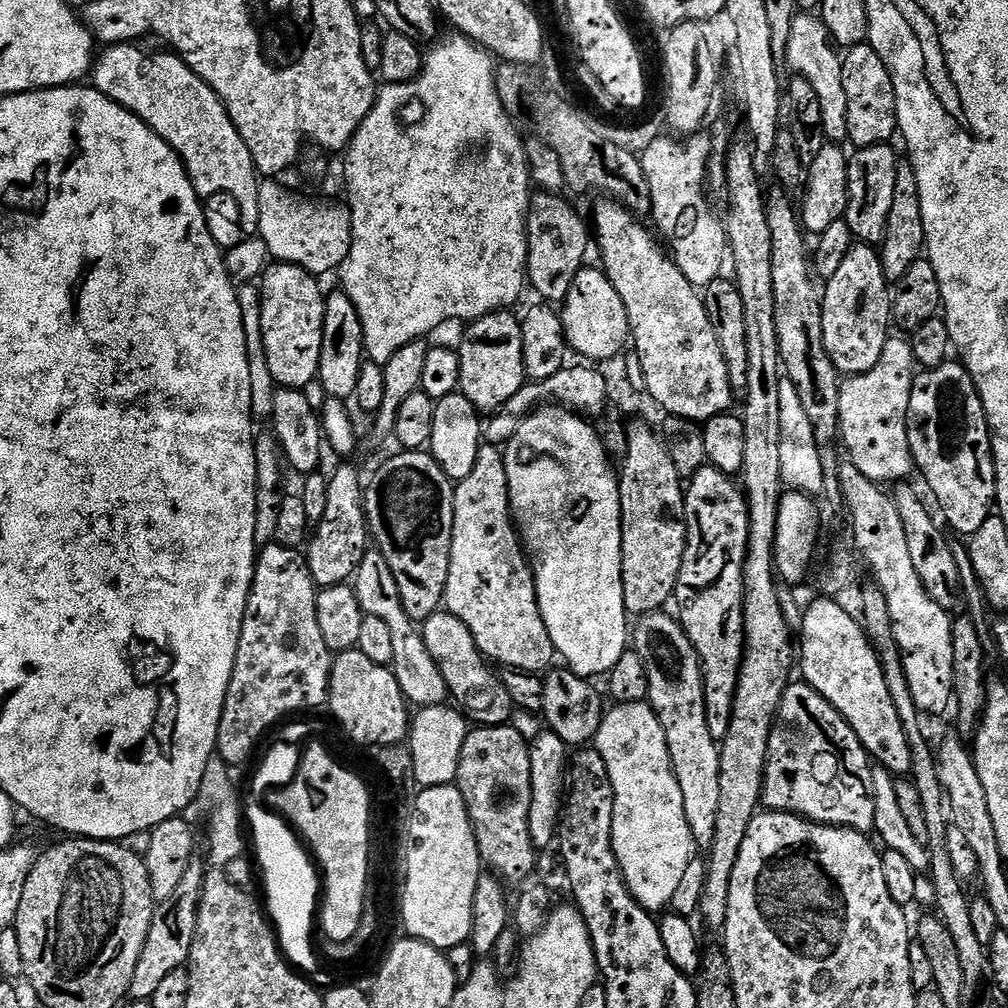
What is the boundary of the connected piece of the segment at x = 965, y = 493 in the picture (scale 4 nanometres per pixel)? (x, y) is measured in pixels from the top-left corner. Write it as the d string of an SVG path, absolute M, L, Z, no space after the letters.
M945 362L936 368L930 368L921 371L912 384L912 393L910 394L910 410L908 411L908 437L910 438L910 450L912 458L918 472L924 475L924 480L928 483L928 488L932 491L934 499L940 503L940 508L944 511L944 516L948 519L947 527L953 528L956 532L961 532L964 538L970 538L982 527L982 522L986 522L988 516L993 515L996 508L996 460L992 457L992 429L988 426L988 416L984 413L984 403L976 389L976 383L972 381L972 375L963 363Z

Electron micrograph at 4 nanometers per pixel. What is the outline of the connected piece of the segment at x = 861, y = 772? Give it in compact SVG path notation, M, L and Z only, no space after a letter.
M789 683L768 747L763 807L803 816L817 824L847 826L871 833L876 826L873 767L872 757L842 714L808 684Z

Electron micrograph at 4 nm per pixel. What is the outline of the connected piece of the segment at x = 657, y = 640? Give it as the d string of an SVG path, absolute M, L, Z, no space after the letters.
M666 612L652 613L649 616L643 616L639 619L639 624L632 632L632 642L635 651L639 656L643 658L644 665L648 671L648 698L647 703L651 704L654 711L656 711L657 718L662 722L664 727L664 733L668 739L668 749L670 750L670 758L672 759L672 769L676 771L676 777L678 778L678 786L682 786L682 800L686 806L686 819L690 822L690 832L693 835L695 843L704 850L711 849L714 842L714 836L716 834L716 827L718 826L718 802L720 801L720 749L721 745L710 734L710 726L708 725L708 714L706 706L706 694L704 693L704 669L700 667L700 660L693 643L686 634L684 627L680 622L672 615L672 617L666 615Z

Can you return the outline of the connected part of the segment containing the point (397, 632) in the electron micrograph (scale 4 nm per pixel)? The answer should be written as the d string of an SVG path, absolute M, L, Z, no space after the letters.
M369 547L368 553L362 558L359 570L356 571L354 587L360 609L363 610L365 616L382 618L391 631L394 656L390 667L392 673L398 678L398 686L405 700L417 709L443 705L450 696L446 679L442 676L439 664L435 662L430 650L427 649L417 621L404 613L402 594L398 594L398 582L394 582L394 570L390 570L390 562L386 562L379 548Z

